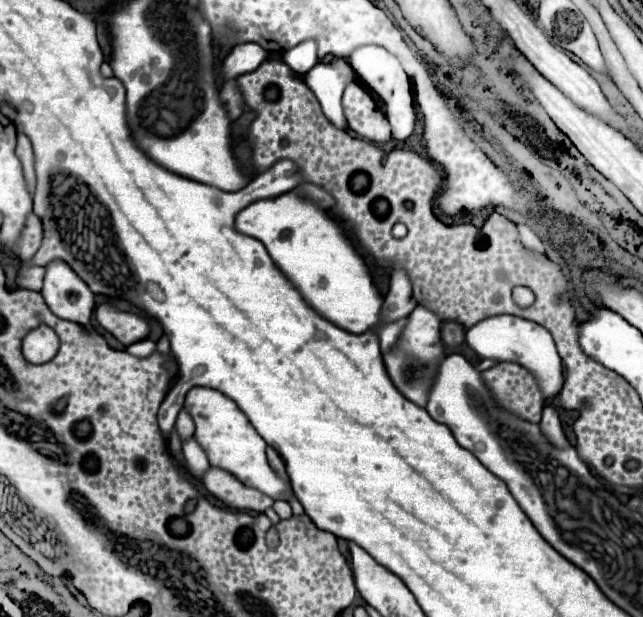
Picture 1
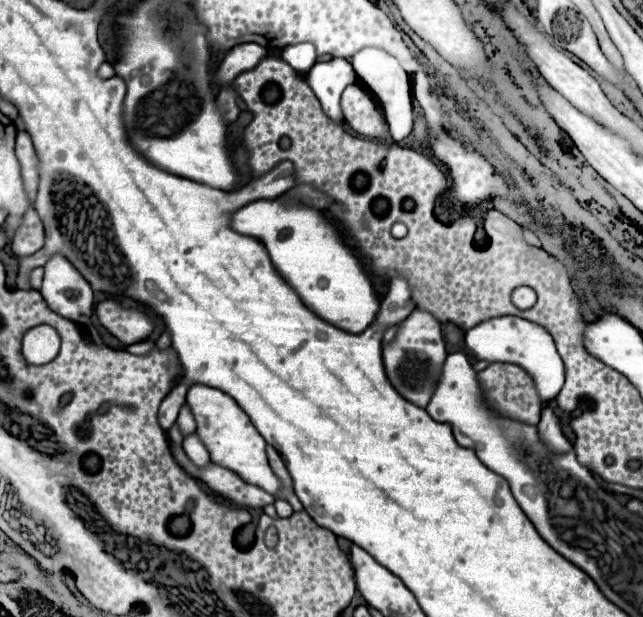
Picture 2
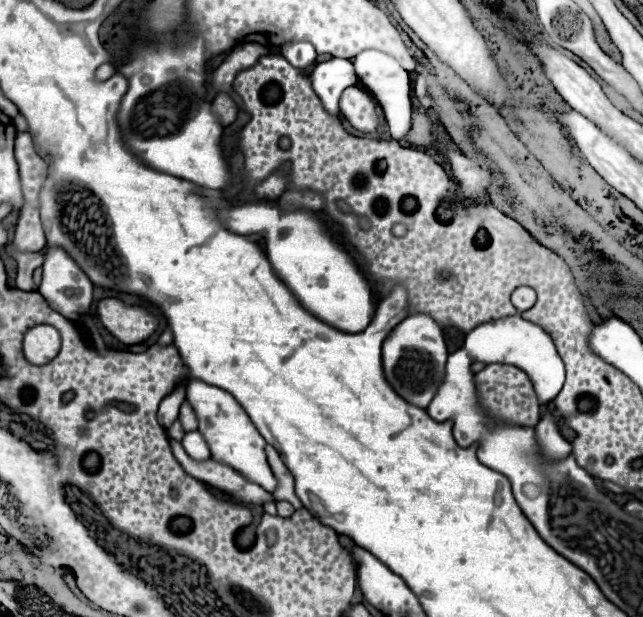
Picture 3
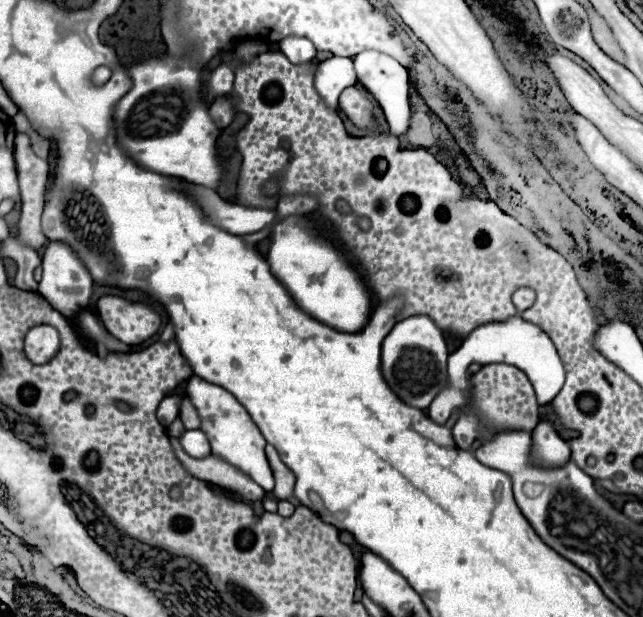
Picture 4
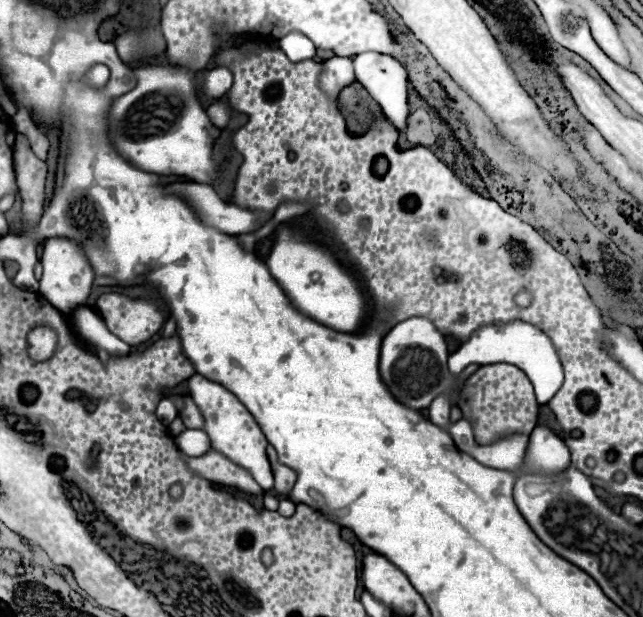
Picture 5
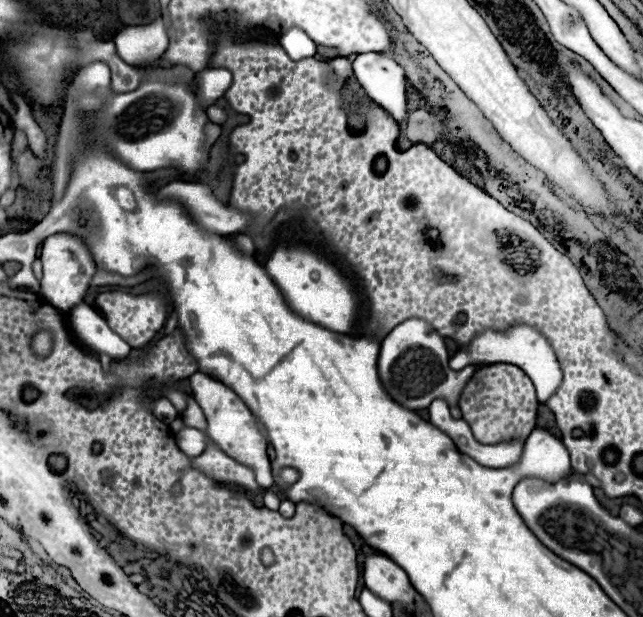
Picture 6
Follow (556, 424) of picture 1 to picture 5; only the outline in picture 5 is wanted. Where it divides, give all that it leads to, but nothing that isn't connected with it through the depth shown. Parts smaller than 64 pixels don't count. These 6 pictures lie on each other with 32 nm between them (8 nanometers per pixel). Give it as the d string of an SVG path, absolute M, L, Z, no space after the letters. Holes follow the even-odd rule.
M536 426L530 434L530 446L523 470L554 475L570 464L570 450L548 426Z

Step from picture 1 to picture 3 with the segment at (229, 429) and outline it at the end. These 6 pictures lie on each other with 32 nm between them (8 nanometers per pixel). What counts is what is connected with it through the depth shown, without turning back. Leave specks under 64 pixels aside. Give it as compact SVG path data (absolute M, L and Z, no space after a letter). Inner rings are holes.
M192 382L192 386L188 386L186 400L190 402L190 406L196 412L198 432L206 440L212 460L218 460L218 462L234 468L246 480L252 480L254 484L266 488L266 492L274 492L278 482L266 462L266 452L264 452L266 440L260 436L256 426L250 422L248 414L242 410L242 406L228 392L224 392L216 386L208 386L204 382Z

